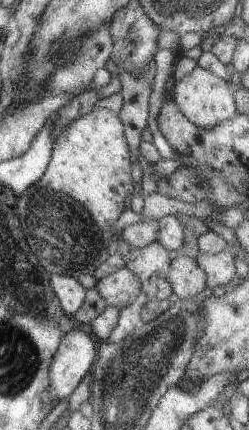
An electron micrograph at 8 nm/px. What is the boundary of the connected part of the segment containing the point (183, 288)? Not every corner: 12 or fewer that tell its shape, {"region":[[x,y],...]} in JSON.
{"region":[[183,252],[168,279],[182,299],[202,294],[207,273]]}

